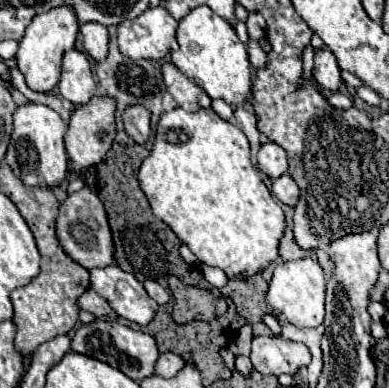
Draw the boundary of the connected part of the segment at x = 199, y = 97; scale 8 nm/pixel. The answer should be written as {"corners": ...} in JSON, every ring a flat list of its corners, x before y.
{"corners":[[166,62,162,66,162,74,164,74,164,82,168,92,172,94,172,98,176,100,176,104,188,112,200,110,200,108,210,108,210,96,192,80,188,80,174,64]]}

